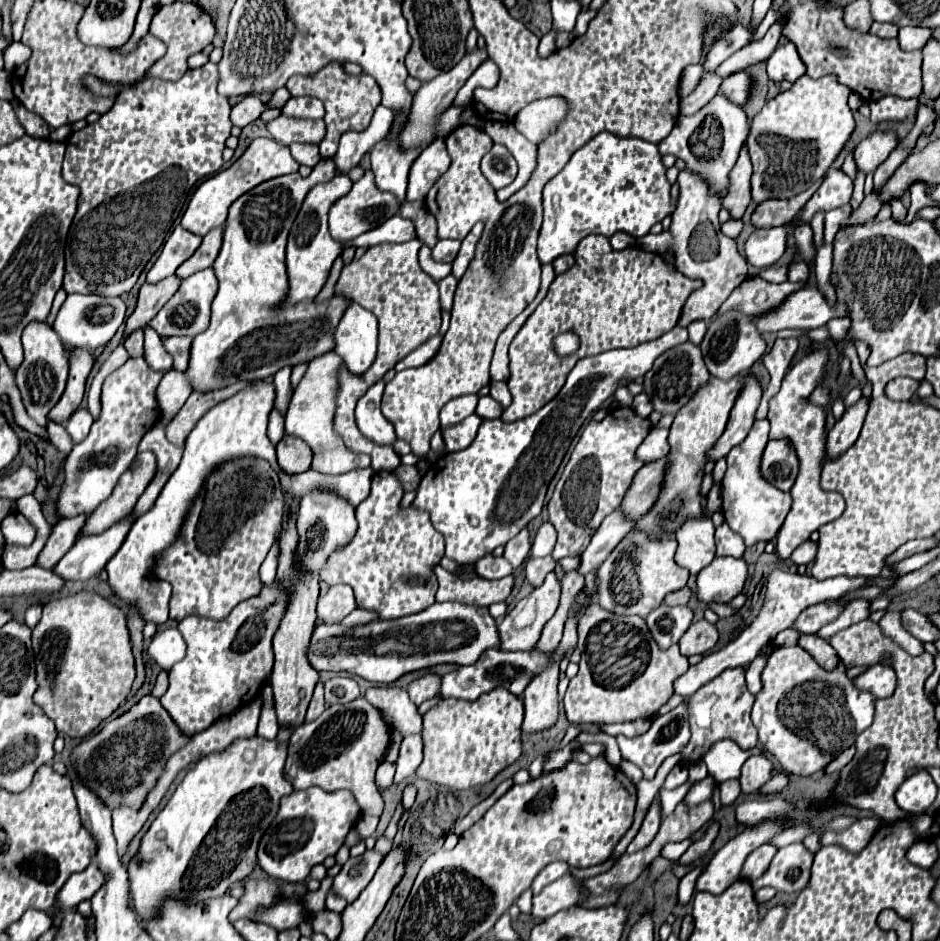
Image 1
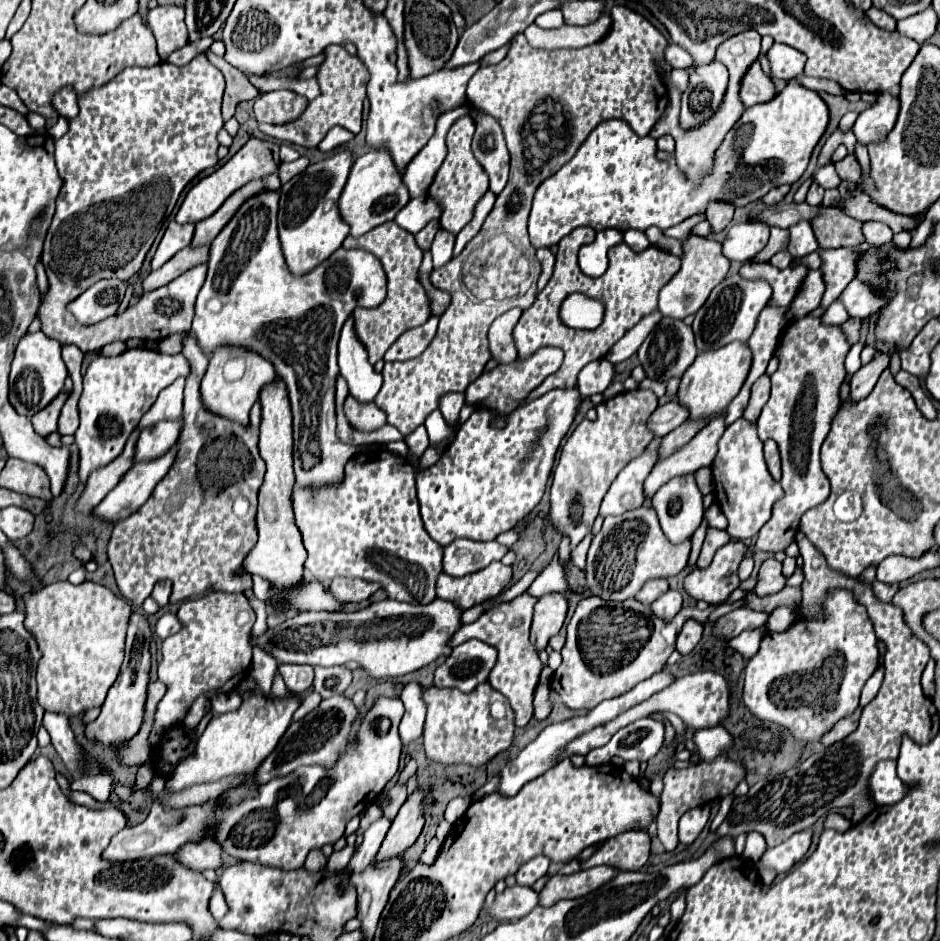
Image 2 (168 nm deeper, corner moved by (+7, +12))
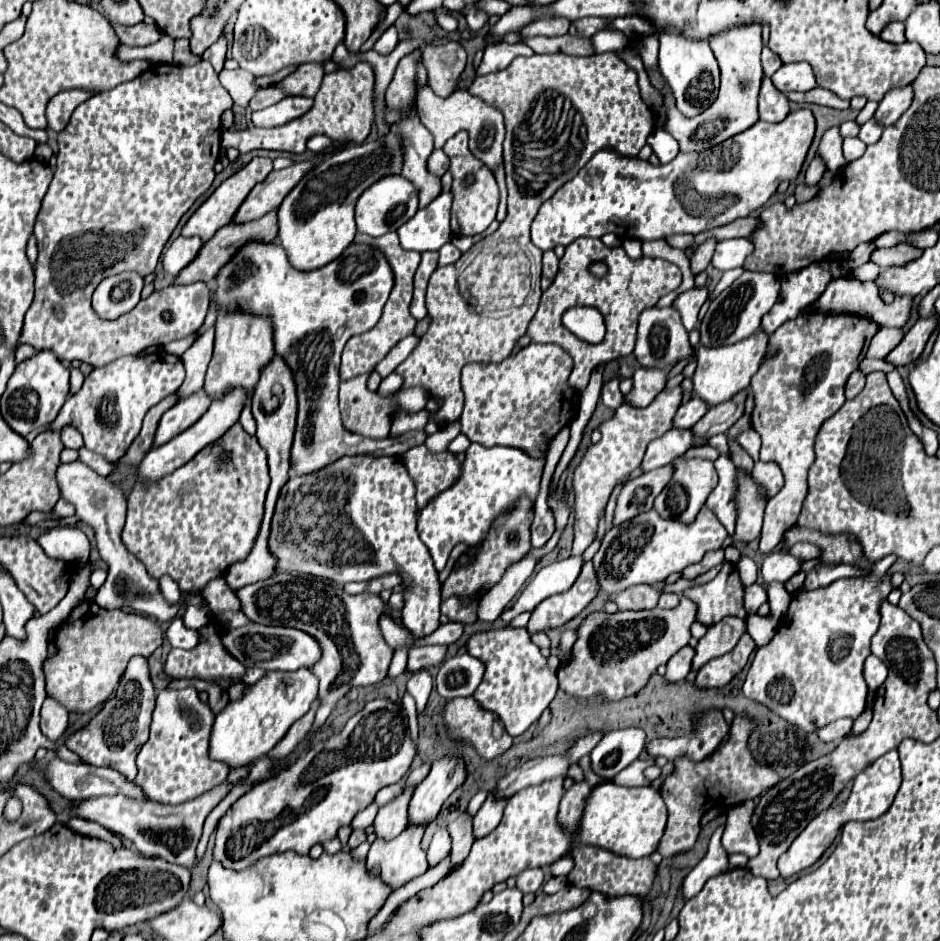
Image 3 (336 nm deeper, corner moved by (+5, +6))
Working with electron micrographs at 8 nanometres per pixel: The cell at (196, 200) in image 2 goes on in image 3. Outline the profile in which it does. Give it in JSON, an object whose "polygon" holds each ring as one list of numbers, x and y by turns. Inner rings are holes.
{"polygon":[[253,158,243,170,239,170,237,174,233,174,231,178,227,178,201,206,199,206,199,210,189,218,189,222,183,226,183,236,199,236,203,242,207,242,207,240,211,240,213,238,213,234,221,228,221,226,225,226,225,224,229,224,231,220,233,220,233,216,235,216,235,212,239,210,239,206,243,204,243,200,247,198,247,194,253,190,253,186,255,184,259,184,259,182,263,182,267,176,269,176,269,172,273,170,273,162,269,160,269,158]]}

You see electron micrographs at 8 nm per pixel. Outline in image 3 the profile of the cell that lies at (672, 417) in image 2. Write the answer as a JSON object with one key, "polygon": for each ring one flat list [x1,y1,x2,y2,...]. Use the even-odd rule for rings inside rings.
{"polygon":[[693,396,689,402,679,406,679,410,675,414,675,424,673,426,675,428,693,428,705,416,707,408,709,406,701,398]]}

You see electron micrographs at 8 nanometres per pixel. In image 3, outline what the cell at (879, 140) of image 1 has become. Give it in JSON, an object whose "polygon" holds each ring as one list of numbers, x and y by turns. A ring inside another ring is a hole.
{"polygon":[[895,86,885,94,885,98,879,102,879,108,875,112,875,118,881,122,881,126,891,126,899,120,899,116,909,108,913,100,913,86]]}

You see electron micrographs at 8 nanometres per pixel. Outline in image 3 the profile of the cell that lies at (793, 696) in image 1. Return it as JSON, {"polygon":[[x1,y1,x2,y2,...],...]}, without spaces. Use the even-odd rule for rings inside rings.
{"polygon":[[887,572,881,578,841,578,825,588,795,594,787,614,779,622,773,640,757,650,755,660,743,682,743,694,755,702,769,706,771,710,775,710,775,714,807,732,815,732,819,730,819,726,825,726,835,718,859,718,866,708,867,698,863,662,871,654,869,640,879,626,879,606,891,590,891,572]]}

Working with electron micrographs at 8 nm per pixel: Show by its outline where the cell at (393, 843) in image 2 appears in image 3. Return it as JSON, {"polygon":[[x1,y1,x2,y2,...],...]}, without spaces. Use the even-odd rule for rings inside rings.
{"polygon":[[443,756,439,758,427,778,415,788,415,794,409,804,409,824,419,824,419,822,431,822,443,802,465,782,467,770,465,762,461,756]]}

